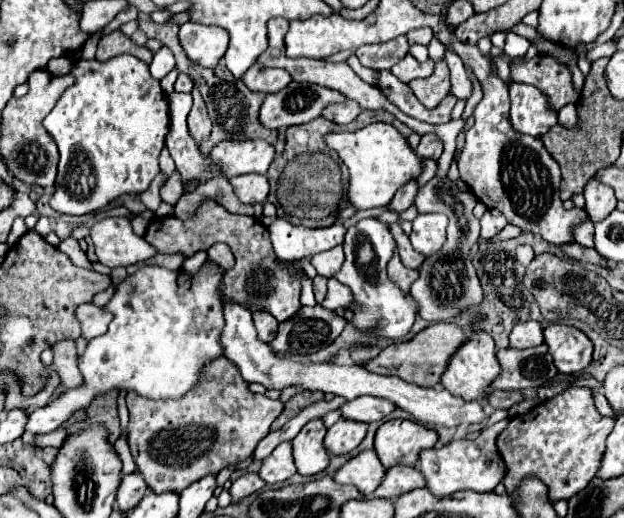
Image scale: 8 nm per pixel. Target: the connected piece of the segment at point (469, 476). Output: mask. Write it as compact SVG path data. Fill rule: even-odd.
M508 418L494 424L494 426L490 426L490 428L484 428L480 432L480 436L476 440L472 440L472 442L462 438L462 440L452 440L450 444L440 446L440 448L422 450L420 460L418 460L418 468L424 474L426 488L438 498L454 494L458 490L492 492L496 488L496 484L502 480L502 476L504 476L504 466L502 466L502 460L500 460L500 456L496 452L496 436L506 426L508 426ZM468 446L476 446L476 448L468 448ZM494 464L496 464L496 470L494 470Z

